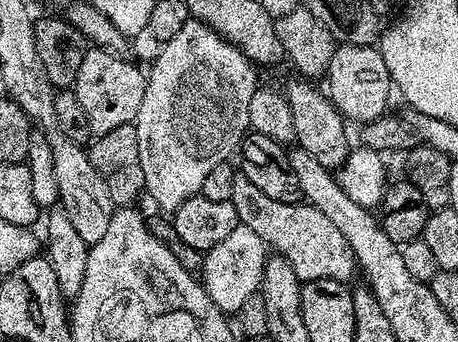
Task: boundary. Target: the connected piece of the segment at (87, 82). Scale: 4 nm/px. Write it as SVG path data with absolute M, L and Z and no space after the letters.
M100 49L86 50L83 65L79 65L79 77L75 90L83 110L87 112L87 125L90 136L111 133L111 129L119 129L119 125L133 123L139 113L139 105L143 105L143 93L147 78L144 70L140 71L136 62L120 55L112 55Z

